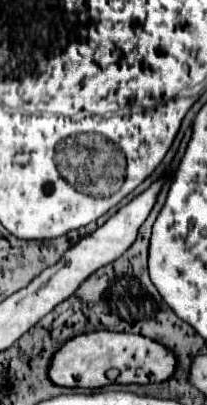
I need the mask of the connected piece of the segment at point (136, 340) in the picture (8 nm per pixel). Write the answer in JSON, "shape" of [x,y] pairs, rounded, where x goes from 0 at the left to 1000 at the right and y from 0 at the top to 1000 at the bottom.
{"shape":[[[459,817],[372,827],[333,847],[314,847],[246,891],[237,931],[266,951],[469,960],[536,946],[517,926],[536,911],[575,916],[575,931],[556,936],[565,946],[710,951],[807,941],[816,931],[836,931],[855,906],[865,906],[855,877],[739,837],[681,827],[565,827],[546,817]]]}

